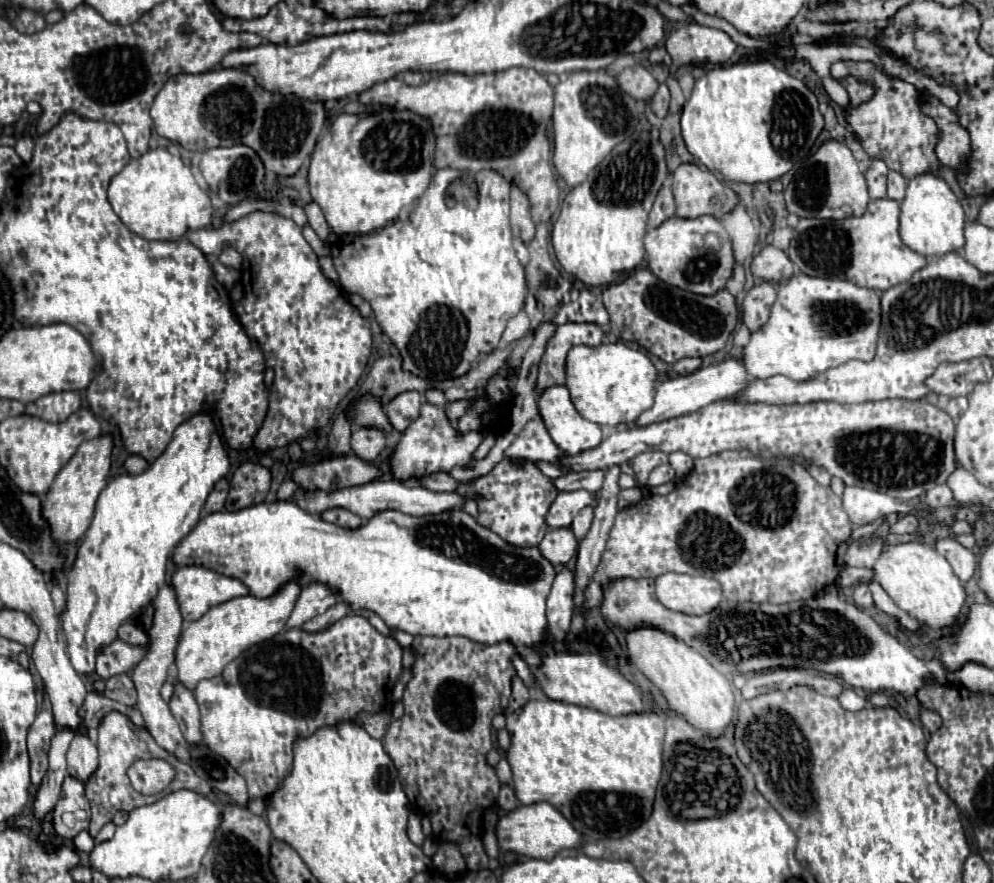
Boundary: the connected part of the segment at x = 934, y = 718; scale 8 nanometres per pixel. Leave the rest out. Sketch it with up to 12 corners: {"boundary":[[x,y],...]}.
{"boundary":[[919,710],[919,720],[929,732],[941,726],[935,712]]}

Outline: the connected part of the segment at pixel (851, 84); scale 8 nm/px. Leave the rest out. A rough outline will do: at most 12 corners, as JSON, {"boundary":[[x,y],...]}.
{"boundary":[[845,76],[839,84],[849,92],[851,106],[871,100],[875,86]]}

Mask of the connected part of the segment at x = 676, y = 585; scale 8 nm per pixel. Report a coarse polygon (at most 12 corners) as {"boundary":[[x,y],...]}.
{"boundary":[[705,576],[655,578],[657,600],[675,612],[703,616],[723,600]]}

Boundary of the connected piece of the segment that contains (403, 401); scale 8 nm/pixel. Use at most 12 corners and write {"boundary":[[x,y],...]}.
{"boundary":[[403,392],[387,404],[395,430],[403,432],[421,408],[419,392]]}

